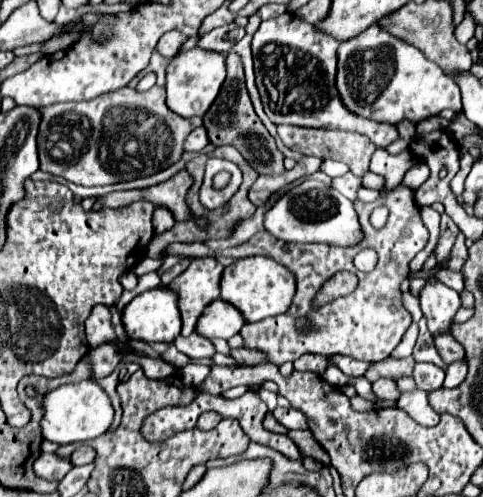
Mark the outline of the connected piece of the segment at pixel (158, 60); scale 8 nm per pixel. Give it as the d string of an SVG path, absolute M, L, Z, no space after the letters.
M154 52L152 54L152 60L150 60L150 64L148 64L148 68L142 72L142 76L146 74L146 72L156 72L156 76L158 76L158 86L164 86L166 84L166 64L170 64L170 60L166 60L164 56L160 56L158 52Z

